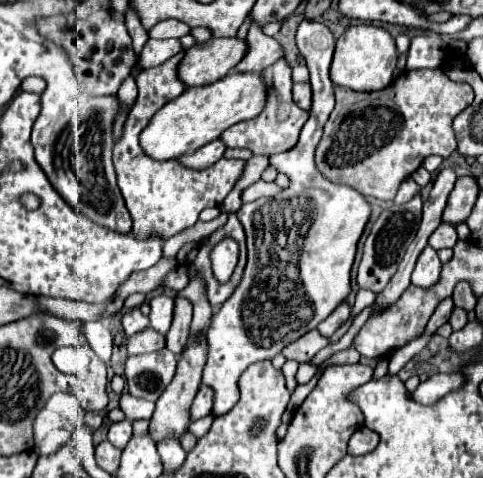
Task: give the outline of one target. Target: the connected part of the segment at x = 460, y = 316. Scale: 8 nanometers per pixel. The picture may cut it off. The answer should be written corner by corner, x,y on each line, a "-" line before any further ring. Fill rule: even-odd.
455,308
451,318
449,318
449,324
453,326
453,330
461,330
467,324
467,312
461,308

